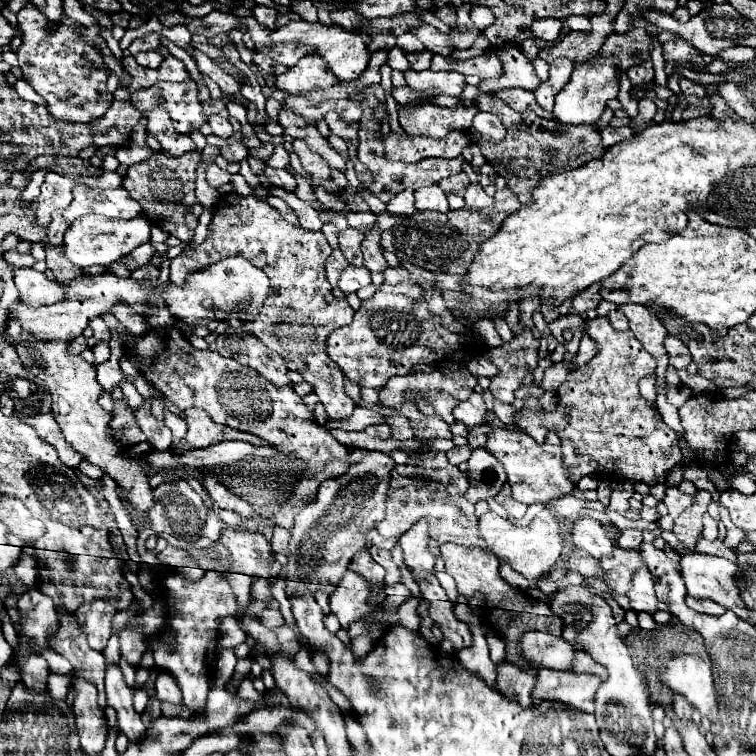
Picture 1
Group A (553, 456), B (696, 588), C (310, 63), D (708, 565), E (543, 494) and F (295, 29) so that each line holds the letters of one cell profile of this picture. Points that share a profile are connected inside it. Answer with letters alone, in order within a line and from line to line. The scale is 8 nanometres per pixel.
A E
B D
C
F

